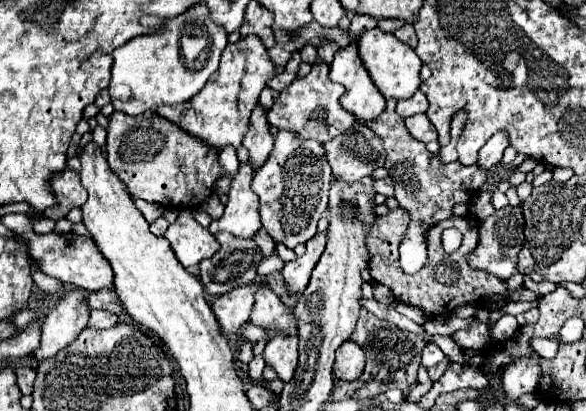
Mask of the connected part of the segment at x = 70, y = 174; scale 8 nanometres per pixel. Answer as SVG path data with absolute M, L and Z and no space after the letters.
M64 169L62 173L56 173L52 179L52 189L54 189L54 195L60 205L50 207L46 211L46 217L54 219L54 221L66 217L70 209L80 207L88 199L86 189L80 183L80 175L74 169Z

